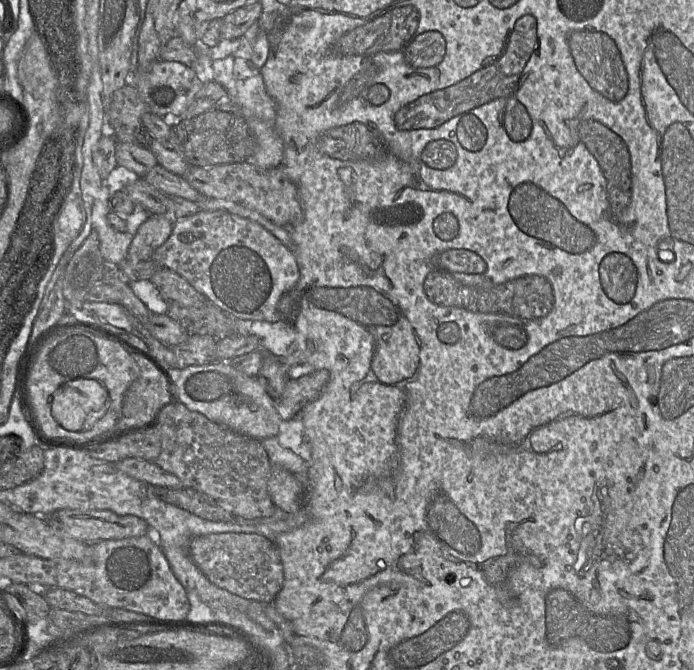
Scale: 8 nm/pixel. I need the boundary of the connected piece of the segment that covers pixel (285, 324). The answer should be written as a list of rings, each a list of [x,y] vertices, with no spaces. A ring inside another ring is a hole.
[[[287,320],[249,321],[251,323],[249,333],[259,338],[261,350],[278,358],[283,358],[286,355],[289,345],[297,337],[296,328]]]

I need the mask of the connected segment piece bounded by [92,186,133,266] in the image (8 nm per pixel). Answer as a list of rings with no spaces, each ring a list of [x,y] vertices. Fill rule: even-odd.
[[[106,186],[98,190],[92,206],[92,229],[98,234],[99,249],[105,263],[108,266],[118,266],[127,259],[133,235],[118,232],[108,224],[109,196],[110,191]]]

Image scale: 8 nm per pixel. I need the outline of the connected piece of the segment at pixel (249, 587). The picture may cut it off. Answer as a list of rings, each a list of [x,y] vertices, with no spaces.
[[[210,533],[191,538],[189,556],[206,577],[242,598],[270,603],[281,590],[284,570],[274,541],[255,533]]]

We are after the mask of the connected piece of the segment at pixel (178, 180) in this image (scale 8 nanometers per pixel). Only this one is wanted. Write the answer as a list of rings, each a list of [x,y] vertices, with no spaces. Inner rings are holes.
[[[160,165],[152,168],[144,179],[168,196],[177,196],[192,202],[203,198],[182,176],[175,175]]]

